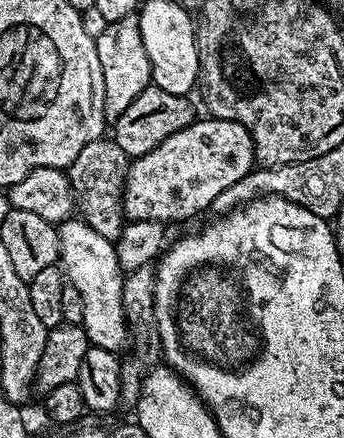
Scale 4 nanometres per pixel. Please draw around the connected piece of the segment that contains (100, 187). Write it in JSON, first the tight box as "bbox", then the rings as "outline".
{"bbox":[66,137,130,241],"outline":[[[101,137],[90,141],[82,153],[66,169],[76,198],[79,218],[99,233],[101,237],[115,241],[122,233],[126,222],[124,213],[124,182],[128,176],[130,156],[118,146],[115,138]]]}

